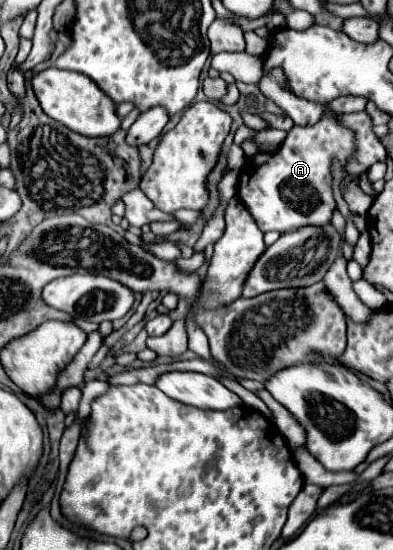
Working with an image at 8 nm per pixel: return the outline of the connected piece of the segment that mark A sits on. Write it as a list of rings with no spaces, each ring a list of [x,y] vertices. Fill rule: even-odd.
[[[333,113],[321,117],[313,127],[293,127],[275,153],[257,153],[247,159],[239,173],[237,197],[263,233],[287,233],[303,225],[325,225],[331,221],[335,209],[331,191],[331,159],[339,157],[345,167],[353,149],[353,131],[341,127]]]

